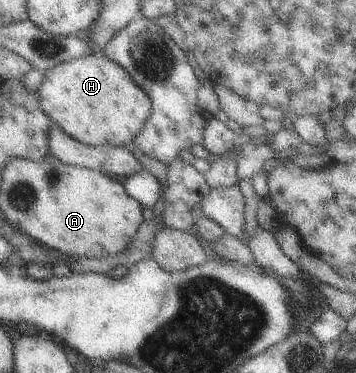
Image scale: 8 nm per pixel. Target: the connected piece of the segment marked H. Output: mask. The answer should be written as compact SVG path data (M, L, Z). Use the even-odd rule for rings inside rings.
M103 53L72 58L47 69L38 99L52 123L71 138L93 147L128 147L143 130L152 109L147 92L133 82L127 70Z

